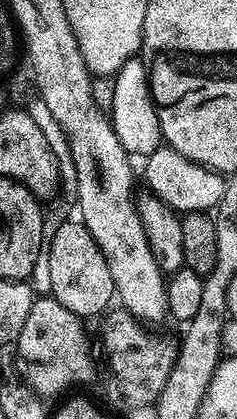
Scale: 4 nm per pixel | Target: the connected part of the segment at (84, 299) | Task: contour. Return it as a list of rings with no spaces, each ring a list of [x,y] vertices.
[[[75,222],[58,224],[56,232],[53,235],[51,232],[47,240],[48,283],[52,286],[50,295],[78,316],[89,317],[88,315],[96,314],[99,316],[109,310],[108,302],[111,299],[113,302],[116,286],[110,277],[106,257],[102,257],[102,249],[98,249],[94,237],[90,237],[83,222]]]

